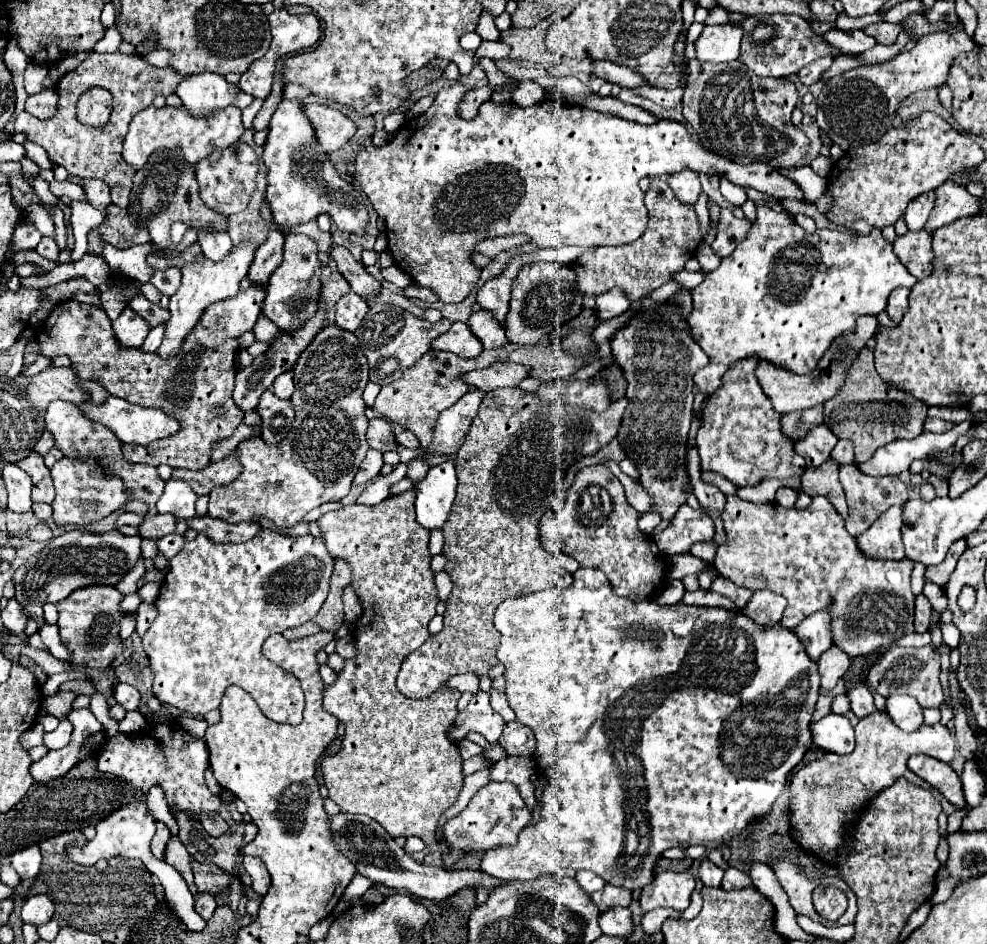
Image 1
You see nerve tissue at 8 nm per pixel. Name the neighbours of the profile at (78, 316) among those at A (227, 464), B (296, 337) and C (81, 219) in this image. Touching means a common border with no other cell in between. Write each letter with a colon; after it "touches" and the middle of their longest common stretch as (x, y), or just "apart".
A: touches (193, 469)
B: touches (232, 393)
C: apart

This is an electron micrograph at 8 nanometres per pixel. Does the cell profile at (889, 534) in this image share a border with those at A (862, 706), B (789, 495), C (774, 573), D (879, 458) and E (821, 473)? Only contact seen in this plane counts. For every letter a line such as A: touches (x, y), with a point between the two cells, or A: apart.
A: apart
B: apart
C: touches (874, 557)
D: apart
E: apart

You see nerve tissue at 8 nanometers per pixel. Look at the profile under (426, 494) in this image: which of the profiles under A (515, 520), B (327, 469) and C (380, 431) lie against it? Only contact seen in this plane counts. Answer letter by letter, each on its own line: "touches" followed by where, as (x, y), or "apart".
A: touches (455, 493)
B: apart
C: apart

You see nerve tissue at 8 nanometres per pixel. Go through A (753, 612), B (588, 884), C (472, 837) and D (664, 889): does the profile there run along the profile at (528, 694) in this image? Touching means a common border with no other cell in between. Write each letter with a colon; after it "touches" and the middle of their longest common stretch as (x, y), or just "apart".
A: touches (757, 622)
B: touches (593, 872)
C: touches (510, 845)
D: touches (651, 882)

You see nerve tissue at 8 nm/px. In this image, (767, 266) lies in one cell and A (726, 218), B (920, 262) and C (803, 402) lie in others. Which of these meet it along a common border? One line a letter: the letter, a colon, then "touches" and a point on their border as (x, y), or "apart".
A: touches (738, 243)
B: touches (902, 263)
C: touches (822, 355)

